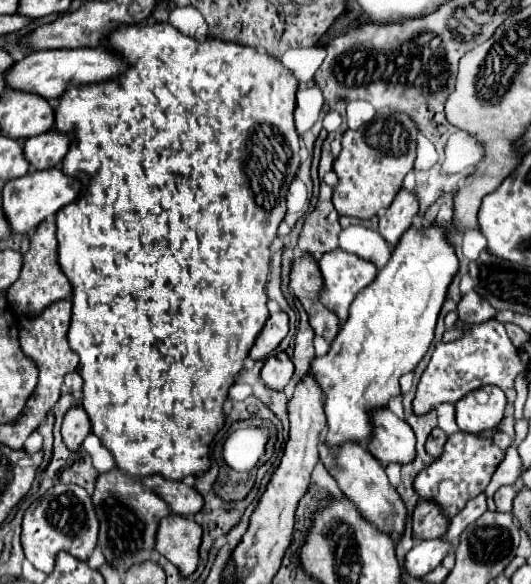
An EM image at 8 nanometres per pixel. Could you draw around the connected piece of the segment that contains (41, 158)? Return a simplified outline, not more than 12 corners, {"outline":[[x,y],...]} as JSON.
{"outline":[[50,129],[24,145],[34,169],[60,165],[70,139]]}

